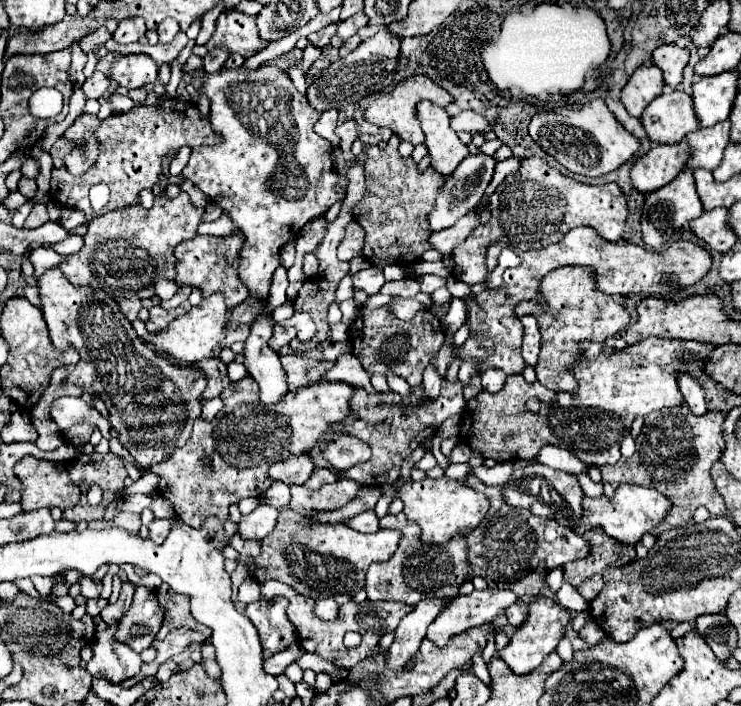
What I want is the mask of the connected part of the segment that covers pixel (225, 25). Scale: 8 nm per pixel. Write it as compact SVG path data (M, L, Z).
M235 9L229 13L221 13L217 19L215 33L205 43L207 51L229 49L231 53L239 53L243 57L251 57L259 53L269 43L261 41L255 23L257 23L257 15L245 15Z

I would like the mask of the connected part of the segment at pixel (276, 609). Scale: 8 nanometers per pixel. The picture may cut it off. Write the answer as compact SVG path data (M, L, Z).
M275 597L271 601L261 599L247 605L247 617L259 631L265 659L297 643L297 631L285 613L287 605L289 601L285 597Z

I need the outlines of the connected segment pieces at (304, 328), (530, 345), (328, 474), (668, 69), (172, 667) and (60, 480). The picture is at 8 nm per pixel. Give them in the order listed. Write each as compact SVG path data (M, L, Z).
M295 312L291 319L283 321L281 325L295 327L297 329L297 337L301 341L307 341L307 339L311 339L315 335L315 324L308 313Z
M531 315L521 317L521 323L525 327L525 337L523 337L523 359L527 365L535 365L537 363L537 355L539 355L539 345L541 345L541 335L539 335L539 327L537 327L537 319Z
M315 469L315 473L311 475L311 479L305 483L309 489L317 489L325 483L333 483L337 481L337 475L331 469Z
M663 45L653 51L653 63L663 71L665 83L673 89L681 83L687 61L689 61L689 51L679 49L677 45Z
M168 659L159 667L156 677L159 682L163 683L169 680L171 675L173 675L176 672L178 672L177 663L174 662L172 659Z
M25 455L15 465L15 475L23 485L23 495L19 501L23 511L35 511L43 507L67 509L79 501L81 491L69 479L63 463Z

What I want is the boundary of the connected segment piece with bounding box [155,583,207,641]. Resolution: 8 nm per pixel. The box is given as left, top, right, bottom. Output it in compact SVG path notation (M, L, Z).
M163 583L157 591L157 601L161 607L165 607L165 619L163 619L163 625L161 625L161 631L157 633L157 639L165 639L167 633L171 629L179 629L179 627L187 627L187 629L193 629L193 631L201 631L201 633L207 633L207 627L205 625L199 625L191 613L189 613L189 597L187 595L179 595L175 591L169 589L167 583Z

